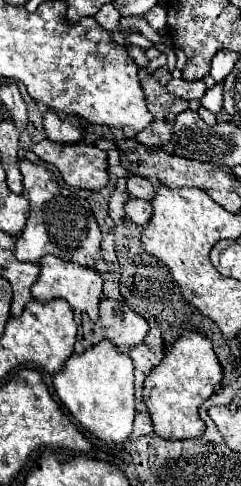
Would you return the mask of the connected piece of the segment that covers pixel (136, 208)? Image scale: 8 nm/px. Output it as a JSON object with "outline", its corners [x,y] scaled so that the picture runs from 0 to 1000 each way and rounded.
{"outline":[[[539,405],[515,422],[515,438],[539,455],[573,459],[573,463],[606,463],[614,451],[631,447],[631,422],[622,414],[606,409],[564,409],[564,405]]]}

